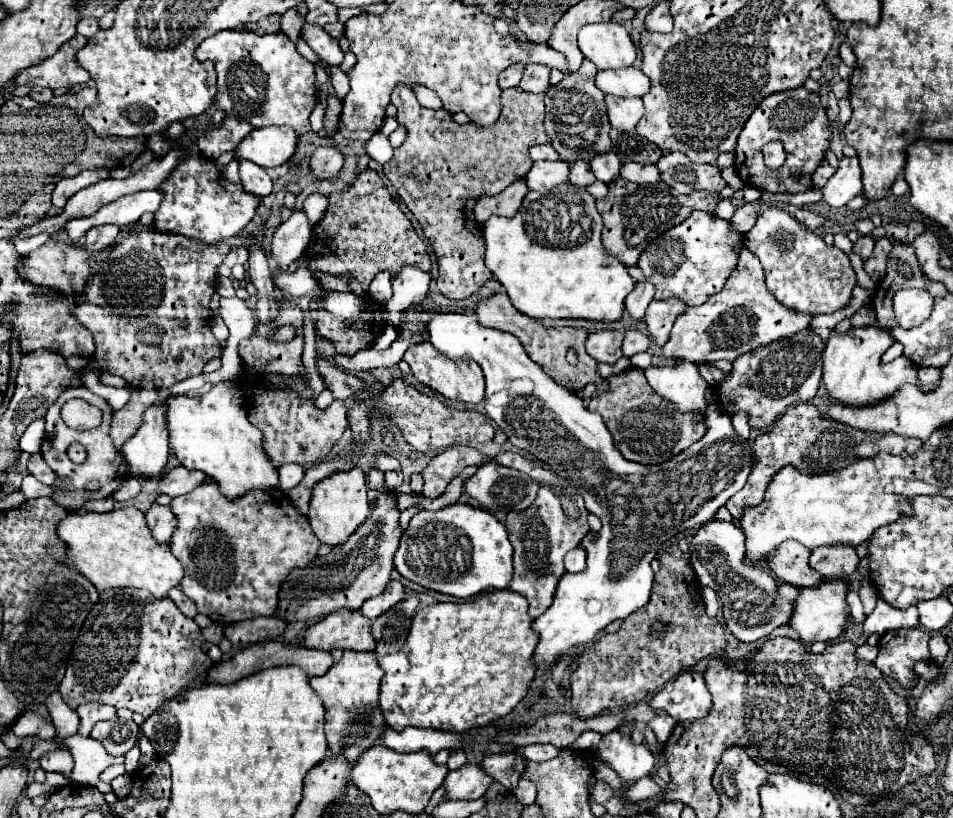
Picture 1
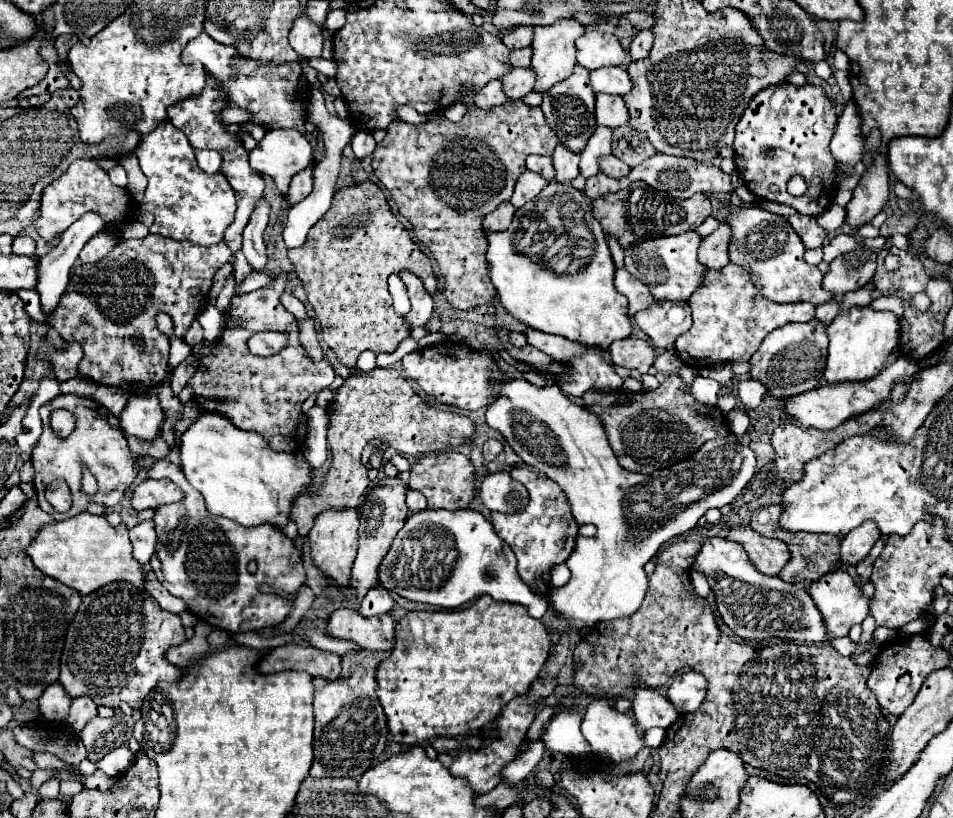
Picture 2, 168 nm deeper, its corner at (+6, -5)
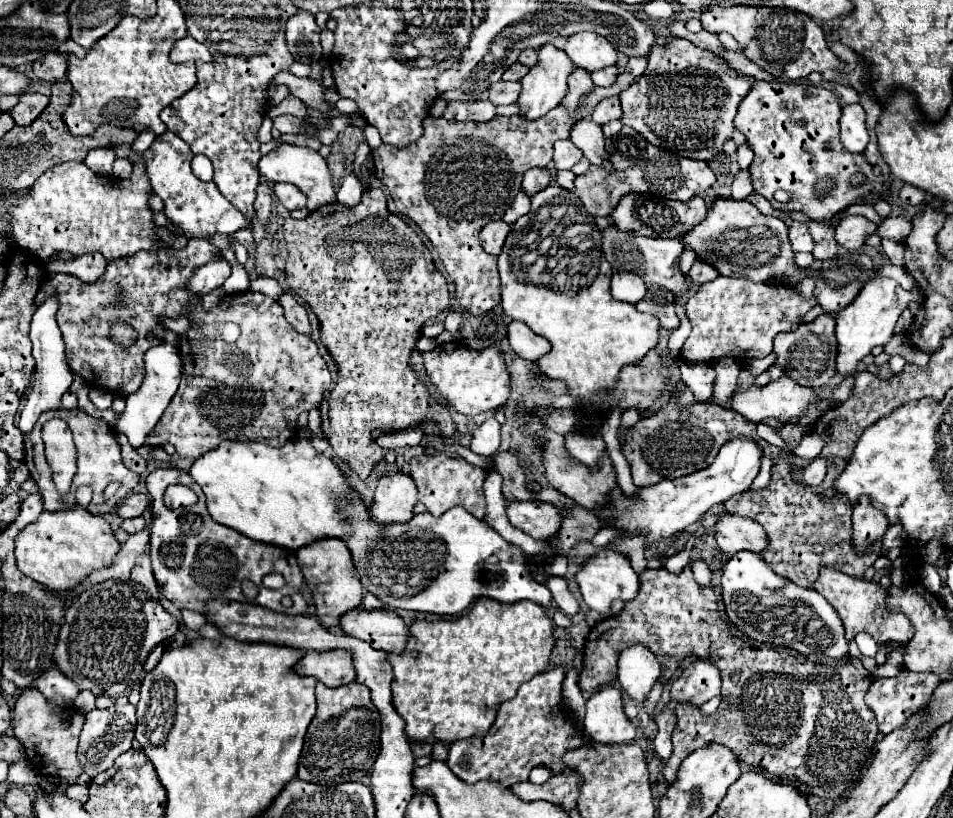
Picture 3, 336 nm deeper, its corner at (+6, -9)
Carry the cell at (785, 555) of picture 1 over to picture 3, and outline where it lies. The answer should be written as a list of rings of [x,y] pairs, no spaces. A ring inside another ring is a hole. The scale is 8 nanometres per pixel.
[[[722,511],[714,525],[714,537],[718,541],[718,549],[726,553],[736,551],[752,551],[762,553],[766,549],[766,533],[758,523],[744,517],[734,517]]]

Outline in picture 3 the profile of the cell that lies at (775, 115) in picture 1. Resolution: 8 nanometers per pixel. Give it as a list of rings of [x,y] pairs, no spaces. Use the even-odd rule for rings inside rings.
[[[766,81],[752,83],[750,93],[738,107],[734,123],[754,149],[754,161],[750,165],[754,191],[772,201],[776,209],[800,211],[816,221],[822,221],[848,209],[850,205],[870,205],[872,199],[882,199],[882,187],[888,183],[888,179],[884,175],[874,175],[864,153],[850,153],[842,147],[838,137],[838,109],[842,109],[838,97],[824,87]],[[824,143],[830,143],[832,149],[824,149]],[[856,171],[862,171],[868,177],[868,183],[860,185],[858,189],[850,185],[850,177]],[[822,177],[834,179],[836,187],[828,197],[818,199],[814,189]],[[778,189],[792,193],[794,199],[790,203],[778,203],[774,199],[774,191]]]

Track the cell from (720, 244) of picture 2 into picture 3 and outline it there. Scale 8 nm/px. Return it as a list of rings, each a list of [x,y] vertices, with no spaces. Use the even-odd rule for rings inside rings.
[[[694,261],[692,269],[686,275],[686,279],[694,285],[704,285],[706,281],[712,281],[716,277],[718,277],[718,271],[714,271],[714,267],[710,267],[706,263],[698,263],[698,261]]]

